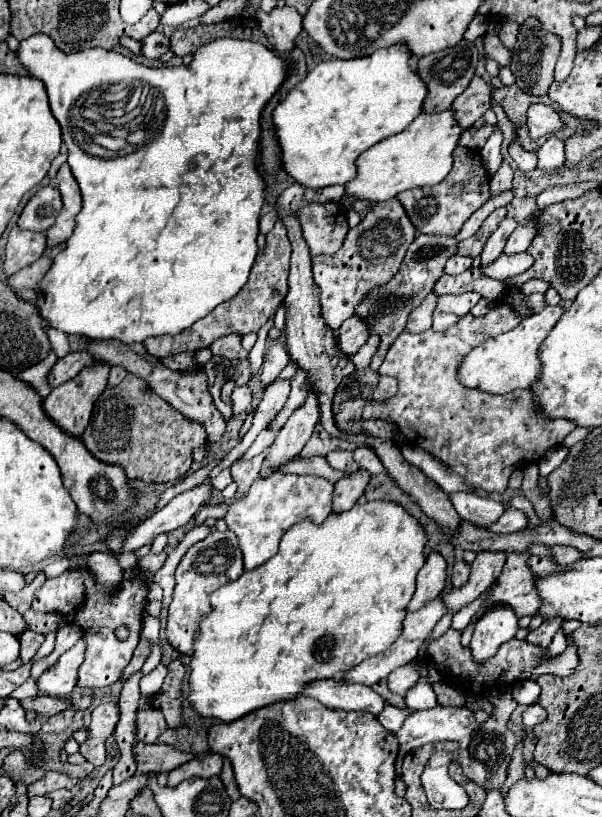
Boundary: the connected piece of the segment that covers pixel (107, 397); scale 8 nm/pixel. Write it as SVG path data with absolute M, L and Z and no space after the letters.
M128 374L118 386L106 386L100 394L82 442L100 462L122 466L128 480L168 484L188 474L190 454L196 446L206 444L206 430L148 390L142 378Z

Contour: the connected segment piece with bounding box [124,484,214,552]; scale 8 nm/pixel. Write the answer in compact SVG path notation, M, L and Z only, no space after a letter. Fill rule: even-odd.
M200 484L172 498L162 510L158 510L152 518L144 520L132 530L132 534L124 540L124 552L134 552L144 544L152 544L158 534L188 524L188 520L198 512L198 508L212 500L212 490L212 484Z

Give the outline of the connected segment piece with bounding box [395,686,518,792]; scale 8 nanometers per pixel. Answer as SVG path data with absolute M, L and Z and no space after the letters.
M512 688L486 690L485 695L489 695L489 701L494 710L492 716L486 722L476 722L474 712L468 708L444 708L436 706L430 710L416 710L412 716L406 718L404 726L396 732L398 738L399 752L397 763L395 764L396 773L401 773L402 758L406 752L424 746L428 742L438 742L438 740L454 740L462 746L462 770L466 778L482 786L486 792L488 790L502 790L502 784L508 776L508 766L512 760L512 754L516 750L518 738L510 730L510 716L516 710L518 702L512 698Z

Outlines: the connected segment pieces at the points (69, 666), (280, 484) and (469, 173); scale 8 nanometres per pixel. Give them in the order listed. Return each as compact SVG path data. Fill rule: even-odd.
M80 638L70 650L66 650L54 666L50 666L40 678L38 688L48 696L68 696L78 682L78 668L84 662L86 642Z
M274 472L266 480L256 480L248 494L234 500L224 516L228 528L238 536L240 550L244 554L244 570L254 570L268 562L276 552L282 536L294 524L302 520L312 520L314 524L324 522L332 512L332 492L334 484L318 476L298 476Z
M456 148L452 156L454 156L454 166L440 184L406 190L404 194L398 196L398 200L406 208L408 218L416 226L416 230L424 234L456 236L462 224L490 198L490 186L488 186L490 180L488 180L488 172L480 154L470 148ZM418 202L420 202L420 214L418 214Z

